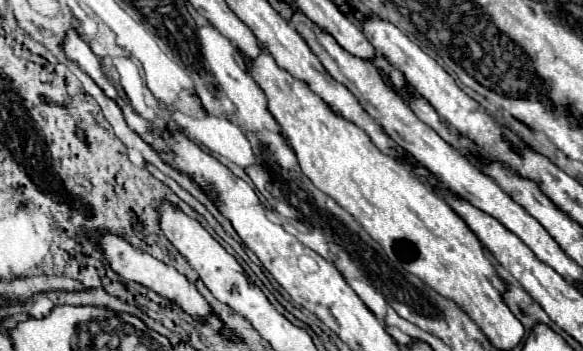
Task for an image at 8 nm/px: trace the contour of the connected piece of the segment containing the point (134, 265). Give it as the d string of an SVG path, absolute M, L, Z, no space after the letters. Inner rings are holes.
M103 234L101 242L99 242L99 248L103 250L105 258L109 260L111 268L125 280L133 280L133 282L139 282L143 286L147 286L149 290L177 302L187 314L191 314L193 318L199 318L199 320L207 320L207 314L211 314L211 306L207 306L207 300L197 292L197 288L187 282L187 278L183 278L183 274L179 274L175 268L151 258L147 252L141 252L139 248L131 246L125 238L119 238L115 234Z

